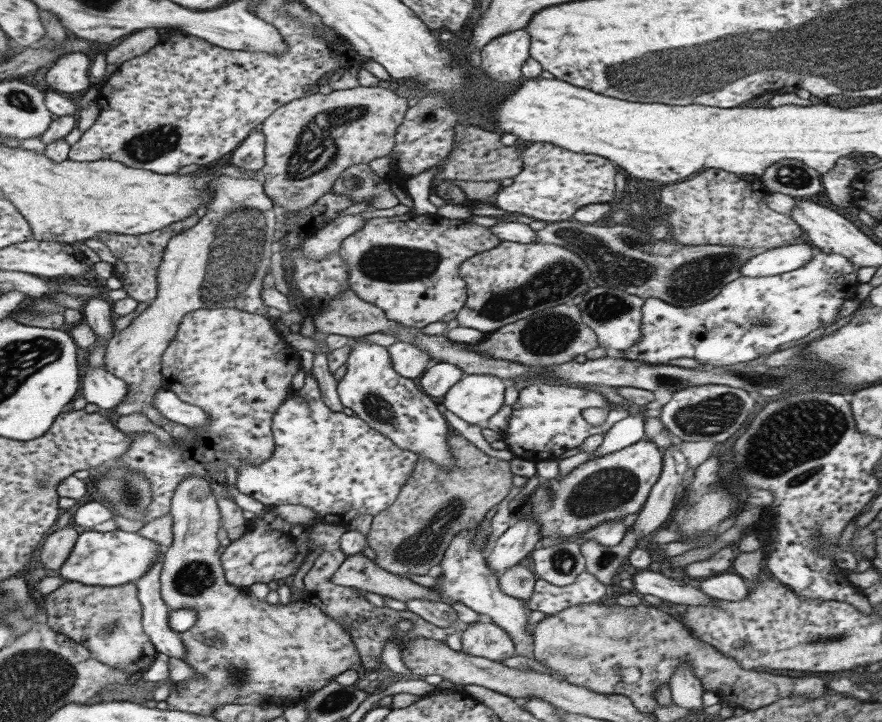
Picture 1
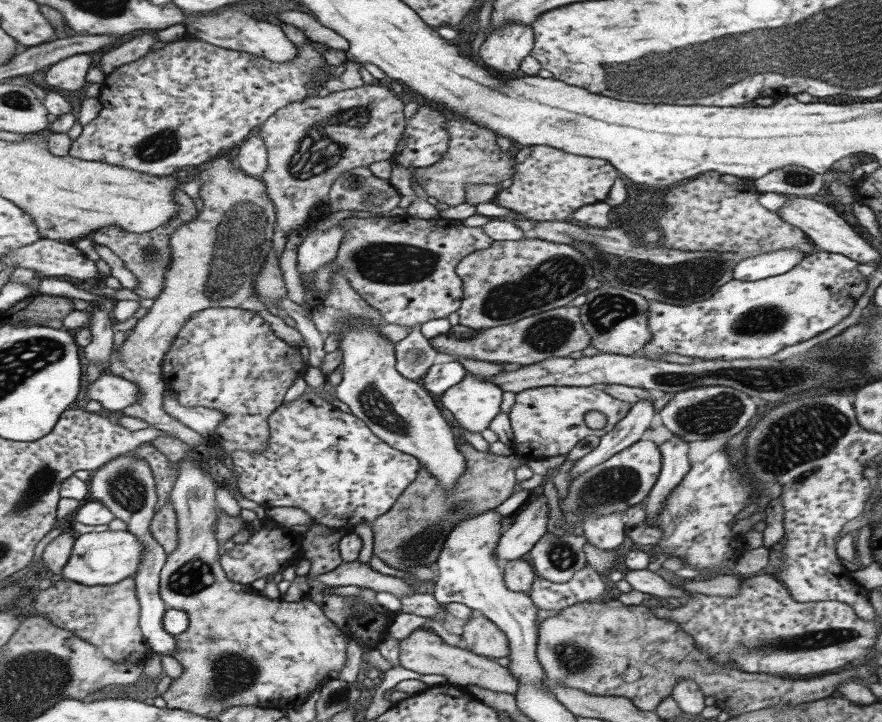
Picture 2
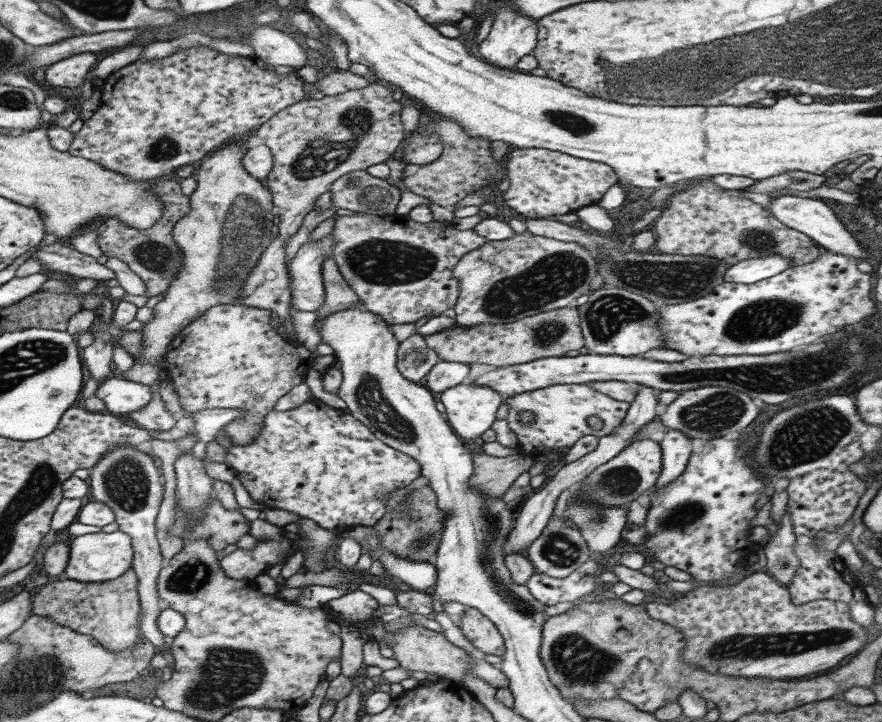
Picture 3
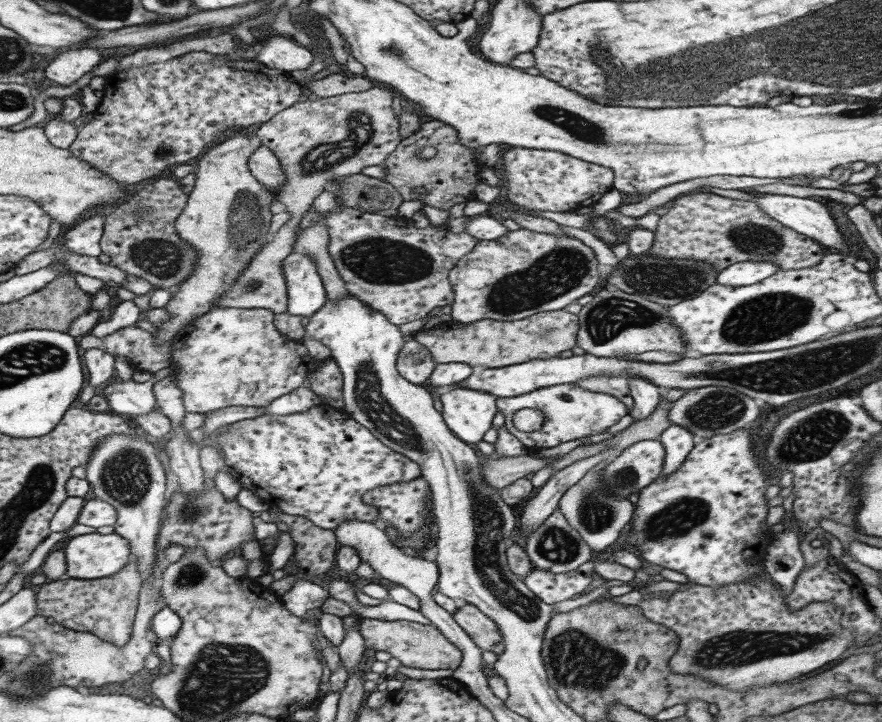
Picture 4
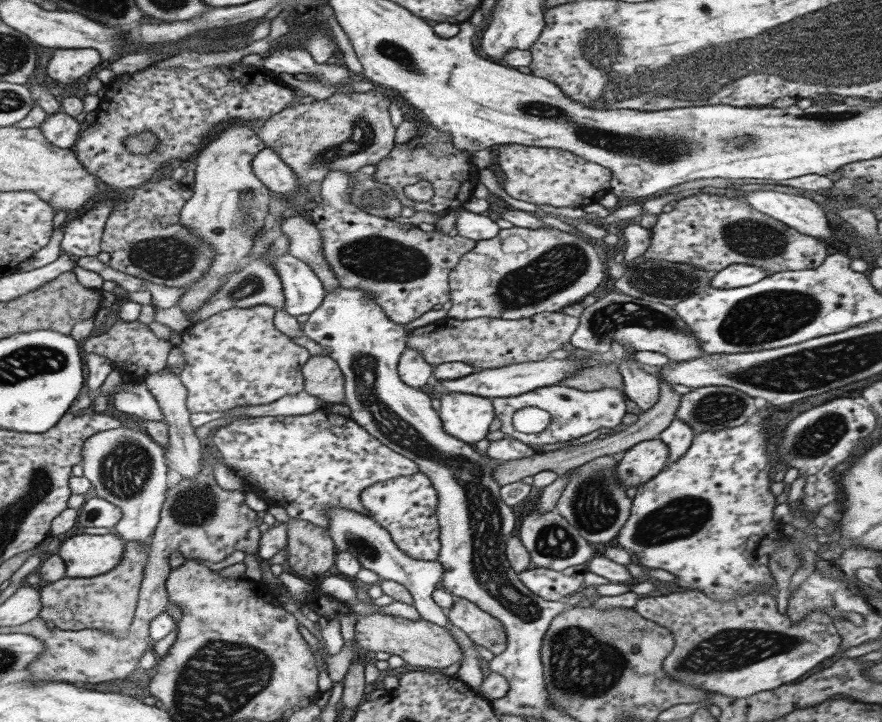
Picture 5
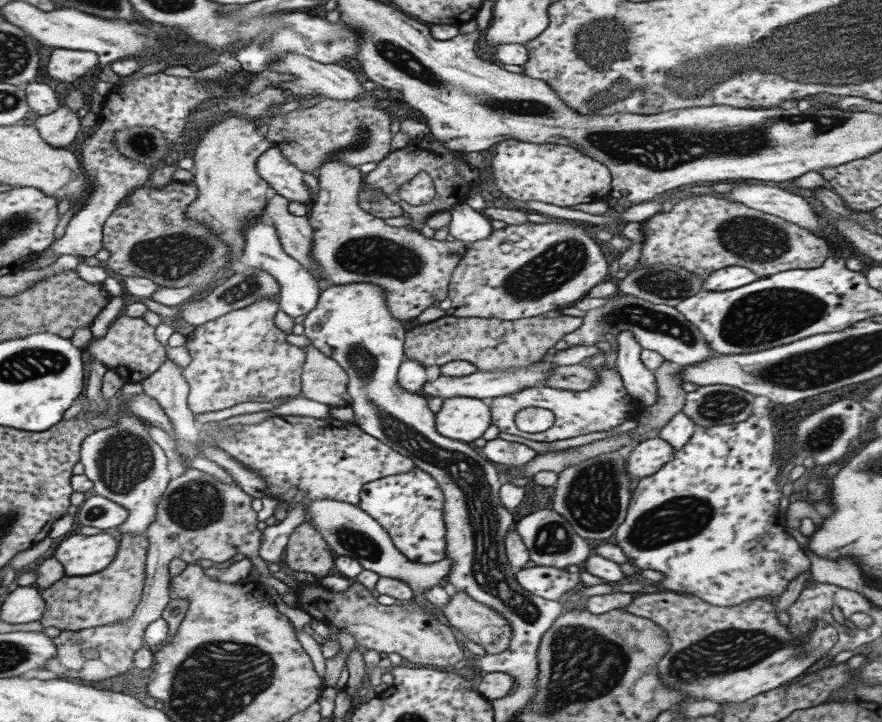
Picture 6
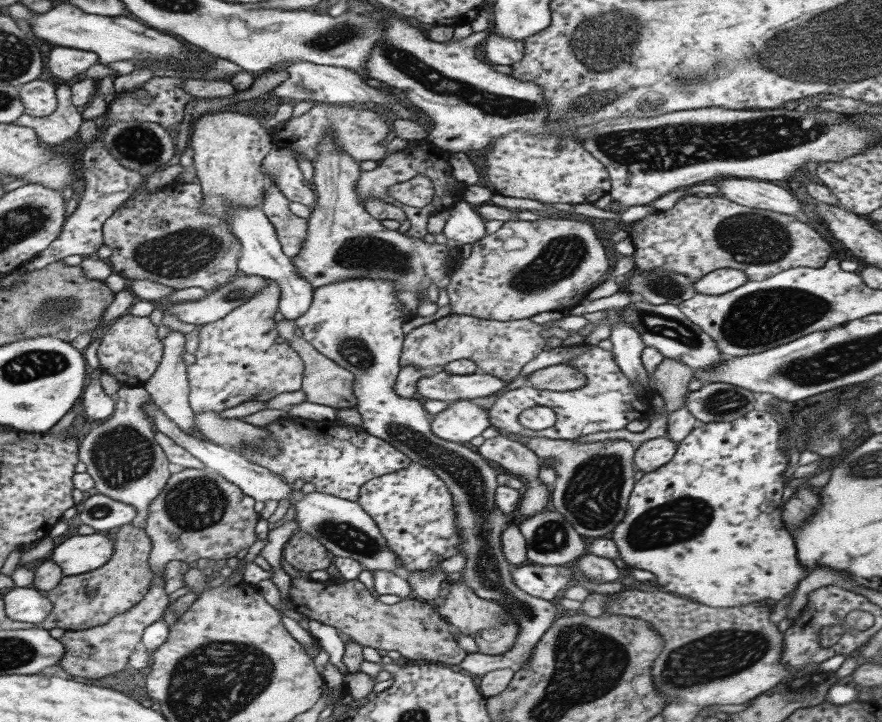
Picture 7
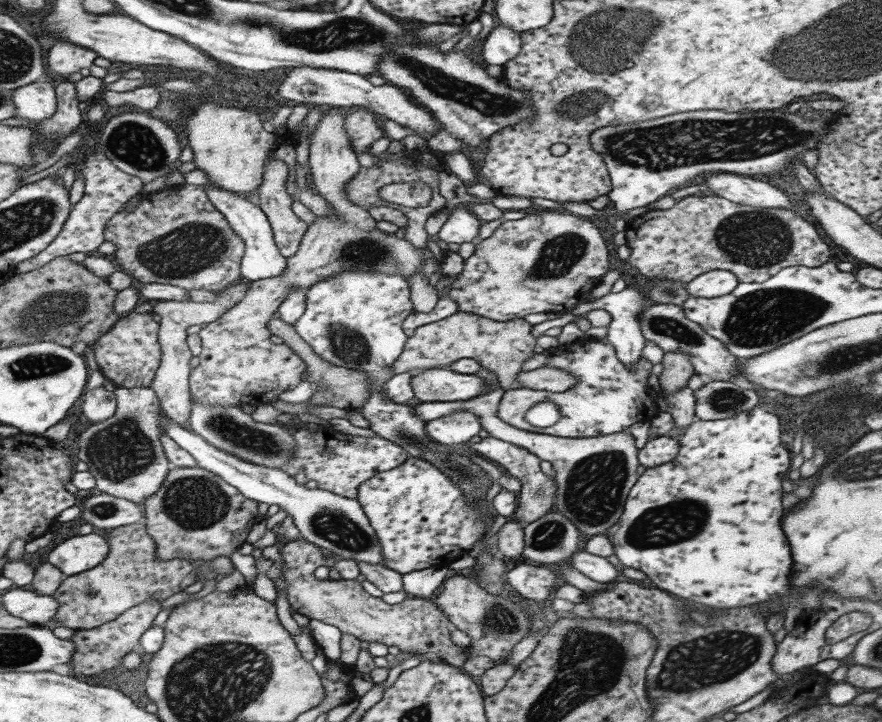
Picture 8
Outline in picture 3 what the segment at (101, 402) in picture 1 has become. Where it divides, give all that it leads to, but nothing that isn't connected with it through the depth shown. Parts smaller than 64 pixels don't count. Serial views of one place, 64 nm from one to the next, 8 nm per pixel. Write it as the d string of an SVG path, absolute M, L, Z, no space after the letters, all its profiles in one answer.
M115 374L99 384L94 397L104 401L106 412L126 414L148 404L151 393L144 384L131 382Z

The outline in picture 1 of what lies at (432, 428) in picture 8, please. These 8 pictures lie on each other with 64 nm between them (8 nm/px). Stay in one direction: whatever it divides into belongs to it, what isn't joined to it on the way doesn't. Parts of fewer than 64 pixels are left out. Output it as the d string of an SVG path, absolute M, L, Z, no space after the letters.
M464 374L444 396L444 406L470 424L486 425L504 405L507 382L498 376Z

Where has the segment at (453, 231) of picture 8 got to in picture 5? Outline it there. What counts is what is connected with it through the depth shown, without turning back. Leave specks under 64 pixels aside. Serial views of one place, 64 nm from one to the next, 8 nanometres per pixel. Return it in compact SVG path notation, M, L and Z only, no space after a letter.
M464 206L456 211L458 216L454 228L458 230L460 236L479 241L496 236L501 230L496 223L496 218L490 213L470 212Z

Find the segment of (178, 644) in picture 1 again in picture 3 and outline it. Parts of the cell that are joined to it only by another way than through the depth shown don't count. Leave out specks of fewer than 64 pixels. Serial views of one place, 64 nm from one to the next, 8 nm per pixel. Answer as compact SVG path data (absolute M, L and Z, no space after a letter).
M118 446L110 450L94 469L90 469L90 494L96 501L103 502L112 508L115 521L120 531L130 535L132 548L134 549L133 568L138 576L138 594L142 610L140 630L146 636L148 642L162 652L164 648L170 648L170 640L158 629L158 616L160 616L160 598L158 596L157 583L159 572L162 570L162 554L156 538L156 516L160 509L164 494L162 471L153 462L148 454L148 446Z

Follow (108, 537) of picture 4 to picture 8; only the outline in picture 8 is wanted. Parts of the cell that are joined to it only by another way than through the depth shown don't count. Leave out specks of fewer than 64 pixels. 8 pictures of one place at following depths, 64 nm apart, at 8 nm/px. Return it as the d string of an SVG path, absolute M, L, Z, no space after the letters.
M103 532L64 538L47 552L46 560L58 567L67 577L98 566L108 556L110 545Z

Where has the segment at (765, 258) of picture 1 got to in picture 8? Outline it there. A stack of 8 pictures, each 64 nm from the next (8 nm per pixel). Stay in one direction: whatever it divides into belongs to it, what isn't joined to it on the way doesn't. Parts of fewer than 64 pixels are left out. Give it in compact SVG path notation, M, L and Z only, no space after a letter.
M715 270L690 280L686 283L686 291L690 296L714 298L730 294L738 283L738 277L732 271Z

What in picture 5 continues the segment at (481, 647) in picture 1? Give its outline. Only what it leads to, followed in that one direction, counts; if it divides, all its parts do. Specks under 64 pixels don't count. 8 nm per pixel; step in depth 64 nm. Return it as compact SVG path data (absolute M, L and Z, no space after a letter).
M456 598L455 604L446 610L446 613L448 619L478 646L484 646L494 655L507 649L508 634L502 622L492 614L484 612L482 608L476 607L476 604Z

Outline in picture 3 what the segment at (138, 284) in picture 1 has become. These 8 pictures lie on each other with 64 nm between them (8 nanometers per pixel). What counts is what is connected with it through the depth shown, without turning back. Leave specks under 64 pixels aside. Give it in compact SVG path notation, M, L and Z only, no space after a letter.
M160 181L154 184L152 191L164 201L164 212L162 218L158 222L154 222L154 226L146 228L146 230L138 230L138 228L130 228L128 224L124 224L118 218L108 218L104 222L98 224L98 246L106 256L116 256L128 264L129 268L138 274L146 284L146 296L156 296L164 294L170 281L176 277L176 273L180 271L182 265L182 252L178 248L178 244L174 242L172 236L173 226L183 218L186 209L190 205L190 197L184 195L180 188L180 183L176 181Z

